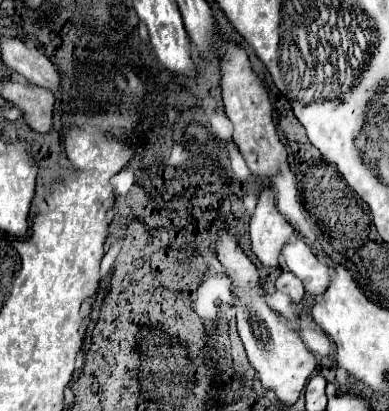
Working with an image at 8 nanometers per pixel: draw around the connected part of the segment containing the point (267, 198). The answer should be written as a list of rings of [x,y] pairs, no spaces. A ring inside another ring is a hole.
[[[266,187],[258,195],[258,205],[250,219],[250,241],[252,251],[266,267],[278,267],[278,255],[290,239],[294,227],[276,209],[274,189]]]

